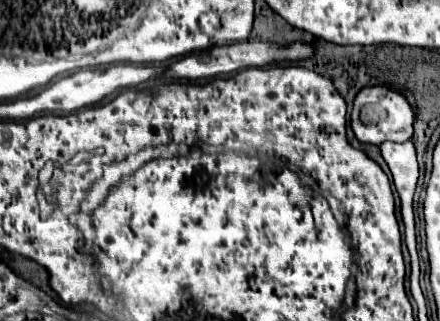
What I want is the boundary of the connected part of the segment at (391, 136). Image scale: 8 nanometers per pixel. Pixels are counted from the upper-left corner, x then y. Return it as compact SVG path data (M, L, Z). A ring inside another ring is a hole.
M377 85L377 87L365 87L357 93L351 113L351 129L355 133L355 139L361 143L373 143L373 145L381 145L383 141L403 143L409 141L413 135L413 119L415 111L401 93ZM377 111L381 113L381 117L377 117L379 115Z

